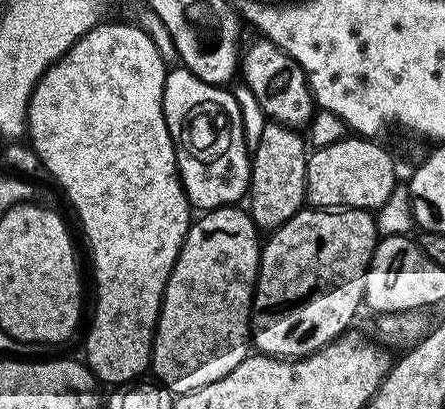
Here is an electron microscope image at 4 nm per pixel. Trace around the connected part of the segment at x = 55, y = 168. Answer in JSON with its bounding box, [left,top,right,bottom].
[26,21,193,385]

